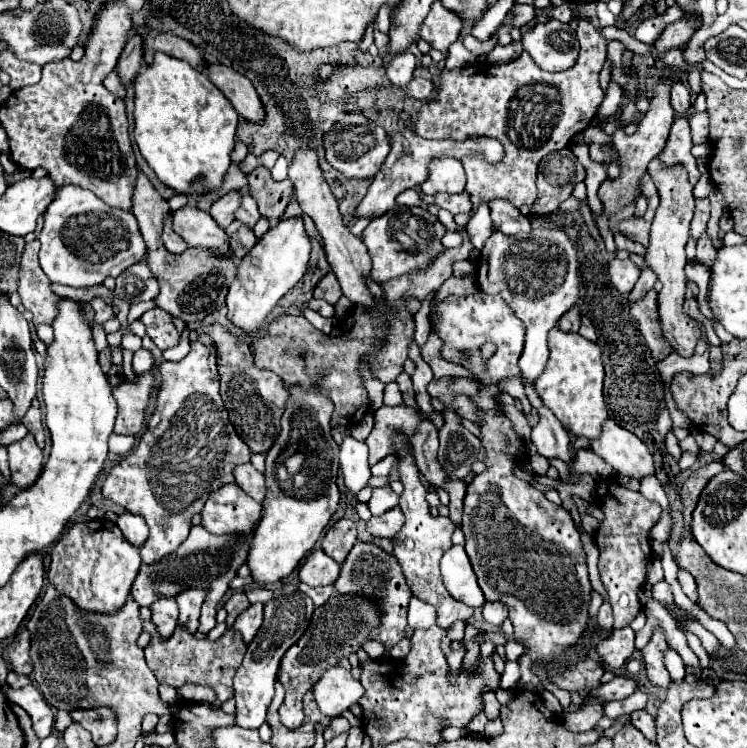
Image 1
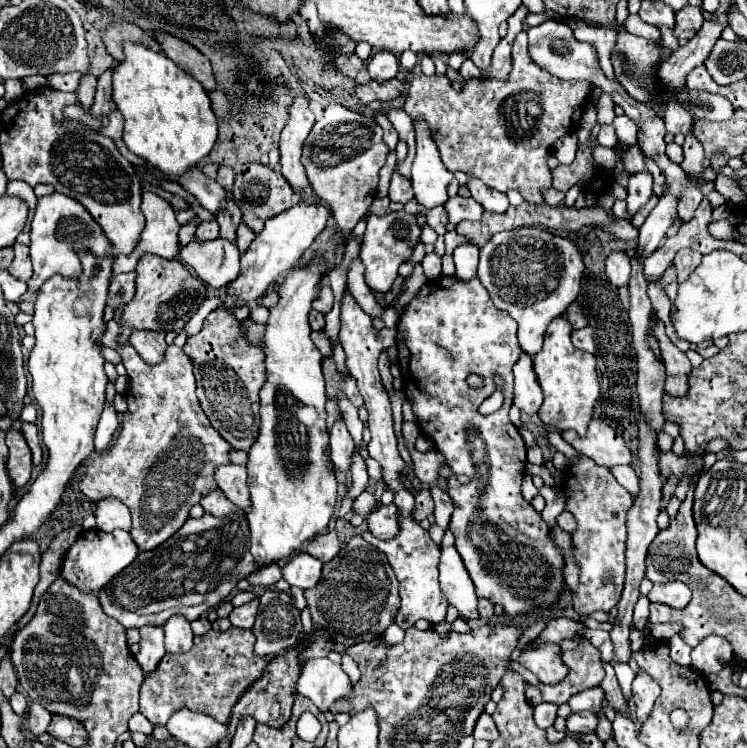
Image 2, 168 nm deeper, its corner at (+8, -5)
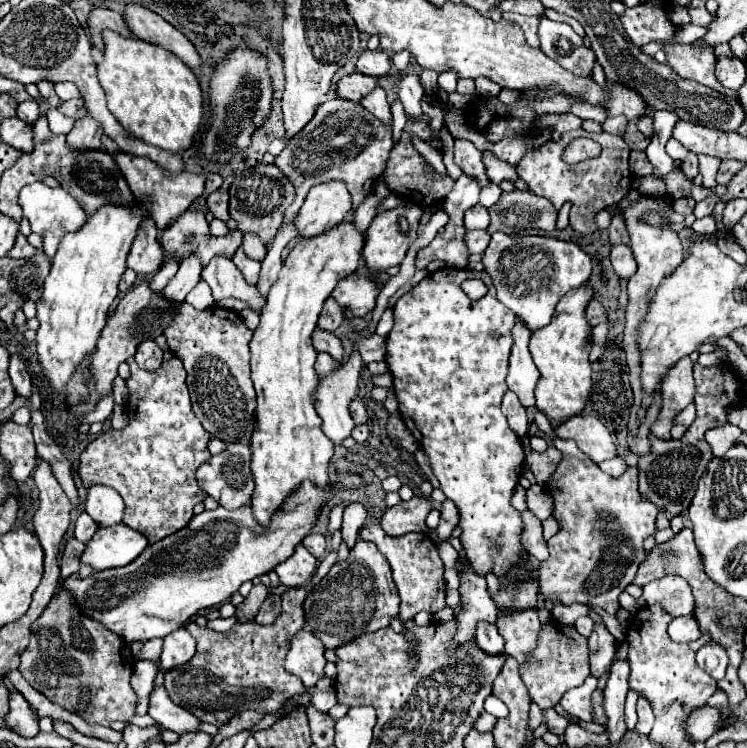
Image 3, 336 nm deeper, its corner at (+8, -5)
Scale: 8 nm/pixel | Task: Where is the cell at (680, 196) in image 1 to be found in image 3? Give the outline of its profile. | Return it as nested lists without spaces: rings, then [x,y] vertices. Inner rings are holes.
[[[682,358],[672,366],[664,384],[662,384],[662,406],[656,422],[652,424],[654,436],[660,440],[670,440],[670,428],[680,410],[684,410],[694,400],[694,378],[692,378],[692,360]]]

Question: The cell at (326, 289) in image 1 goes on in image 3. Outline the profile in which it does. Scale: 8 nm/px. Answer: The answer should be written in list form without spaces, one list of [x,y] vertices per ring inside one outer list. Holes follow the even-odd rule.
[[[330,296],[326,302],[324,302],[324,310],[320,314],[320,320],[318,320],[318,326],[320,330],[326,330],[326,332],[334,332],[344,320],[344,314],[342,314],[342,308],[338,306],[338,302]]]

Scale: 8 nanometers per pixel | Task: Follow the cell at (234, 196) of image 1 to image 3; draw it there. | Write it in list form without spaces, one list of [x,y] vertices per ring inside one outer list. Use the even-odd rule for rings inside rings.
[[[190,256],[182,262],[182,266],[178,268],[176,276],[168,282],[168,286],[162,290],[162,296],[172,302],[172,304],[182,304],[186,294],[198,284],[200,280],[200,272],[202,272],[202,266],[200,266],[200,260],[196,256]]]

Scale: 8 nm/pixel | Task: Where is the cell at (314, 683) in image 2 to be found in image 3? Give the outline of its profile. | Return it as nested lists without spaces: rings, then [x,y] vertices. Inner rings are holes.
[[[308,628],[298,630],[288,642],[284,668],[298,676],[306,688],[312,688],[324,676],[324,666],[326,658],[322,642]]]

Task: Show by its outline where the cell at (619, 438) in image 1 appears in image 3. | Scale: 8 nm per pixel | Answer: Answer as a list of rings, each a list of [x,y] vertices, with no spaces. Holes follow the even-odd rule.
[[[596,416],[568,418],[554,432],[560,438],[572,438],[578,448],[596,464],[618,456],[608,428]]]

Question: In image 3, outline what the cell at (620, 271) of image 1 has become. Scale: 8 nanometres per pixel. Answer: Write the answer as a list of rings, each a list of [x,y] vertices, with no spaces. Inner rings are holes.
[[[626,244],[614,246],[612,254],[610,254],[610,260],[612,260],[612,266],[614,266],[614,270],[620,278],[630,278],[636,272],[634,254],[632,254],[630,246],[626,246]]]

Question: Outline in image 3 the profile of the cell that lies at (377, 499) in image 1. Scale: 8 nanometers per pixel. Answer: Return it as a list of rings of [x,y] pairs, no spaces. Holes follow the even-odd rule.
[[[360,502],[346,506],[340,532],[342,532],[342,542],[344,542],[348,548],[352,548],[352,546],[356,544],[358,532],[360,532],[360,528],[364,526],[364,522],[366,522],[366,508],[364,508]]]

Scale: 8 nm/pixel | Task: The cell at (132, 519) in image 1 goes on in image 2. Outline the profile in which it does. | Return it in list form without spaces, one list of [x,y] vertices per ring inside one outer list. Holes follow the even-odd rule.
[[[104,498],[96,504],[96,522],[98,528],[102,532],[112,532],[112,530],[126,530],[130,532],[132,526],[132,518],[130,518],[130,510],[116,498]]]

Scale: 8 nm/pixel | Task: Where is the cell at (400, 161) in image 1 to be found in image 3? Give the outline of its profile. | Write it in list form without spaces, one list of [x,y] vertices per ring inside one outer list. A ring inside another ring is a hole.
[[[376,86],[370,94],[366,94],[366,98],[362,98],[362,106],[366,110],[370,110],[376,118],[380,118],[382,122],[390,124],[392,122],[392,114],[390,114],[390,104],[386,100],[386,92]]]

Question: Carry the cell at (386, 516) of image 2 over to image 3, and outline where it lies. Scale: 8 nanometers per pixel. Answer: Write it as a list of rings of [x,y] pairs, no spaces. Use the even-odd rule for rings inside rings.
[[[414,496],[408,502],[400,502],[388,508],[380,520],[382,528],[390,536],[402,536],[408,532],[430,532],[426,526],[426,516],[432,510],[432,502],[424,496]]]

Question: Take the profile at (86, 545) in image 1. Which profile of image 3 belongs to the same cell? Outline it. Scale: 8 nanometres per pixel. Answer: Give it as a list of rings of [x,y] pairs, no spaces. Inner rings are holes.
[[[114,524],[108,528],[98,528],[94,538],[86,544],[82,562],[90,564],[96,572],[126,566],[148,546],[148,538],[126,524]]]

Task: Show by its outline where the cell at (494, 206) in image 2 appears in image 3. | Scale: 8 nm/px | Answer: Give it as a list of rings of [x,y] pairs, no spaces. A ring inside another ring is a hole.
[[[456,138],[454,144],[454,162],[470,176],[476,176],[480,186],[488,184],[488,176],[486,176],[486,168],[482,164],[482,152],[470,142],[470,140],[462,140]]]

